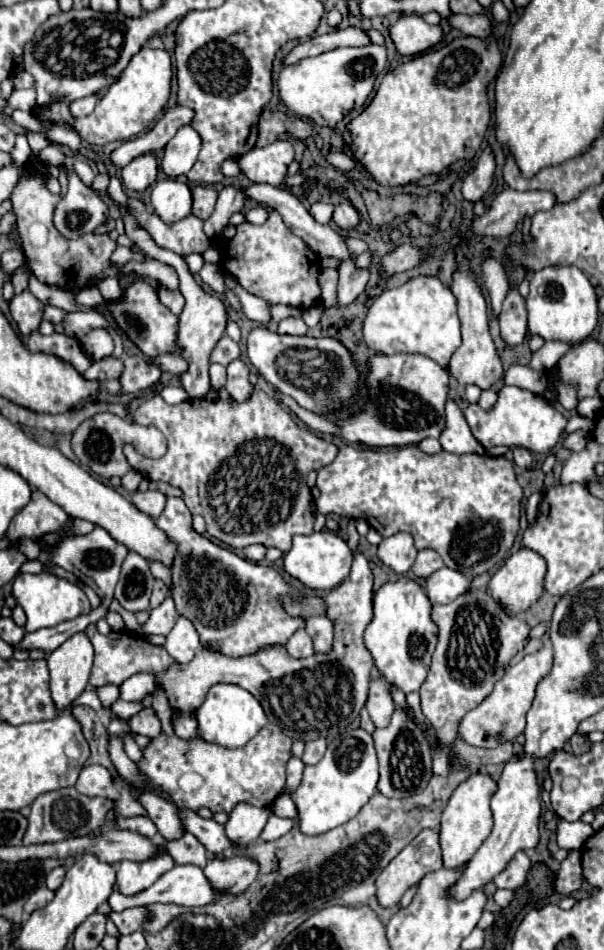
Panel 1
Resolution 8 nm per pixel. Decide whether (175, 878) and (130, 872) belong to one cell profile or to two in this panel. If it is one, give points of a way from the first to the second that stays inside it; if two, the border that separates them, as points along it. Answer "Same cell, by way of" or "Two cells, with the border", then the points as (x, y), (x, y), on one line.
Two cells, with the border (115, 888), (118, 888), (118, 891), (125, 896), (137, 895), (154, 885), (164, 873), (173, 869), (175, 864)

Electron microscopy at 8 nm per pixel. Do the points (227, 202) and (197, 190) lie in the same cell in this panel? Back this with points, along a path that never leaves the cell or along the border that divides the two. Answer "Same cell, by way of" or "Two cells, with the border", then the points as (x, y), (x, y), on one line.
Two cells, with the border (204, 220), (209, 219), (210, 215), (212, 215), (212, 213), (214, 212), (219, 193)

